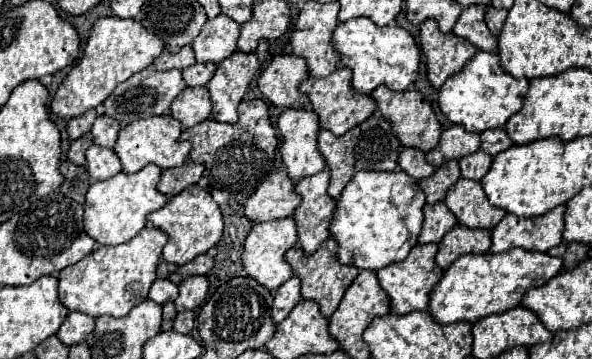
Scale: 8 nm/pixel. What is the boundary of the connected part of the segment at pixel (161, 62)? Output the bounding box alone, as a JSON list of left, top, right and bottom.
[154,45,196,71]

